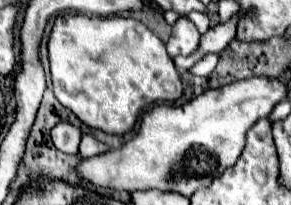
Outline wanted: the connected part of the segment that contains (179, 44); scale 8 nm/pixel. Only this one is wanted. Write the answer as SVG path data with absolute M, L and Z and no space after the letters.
M180 16L176 20L176 24L172 26L172 36L168 40L168 54L170 56L178 56L178 54L192 54L198 48L198 40L200 40L200 32L196 30L196 26L188 20L188 16Z

